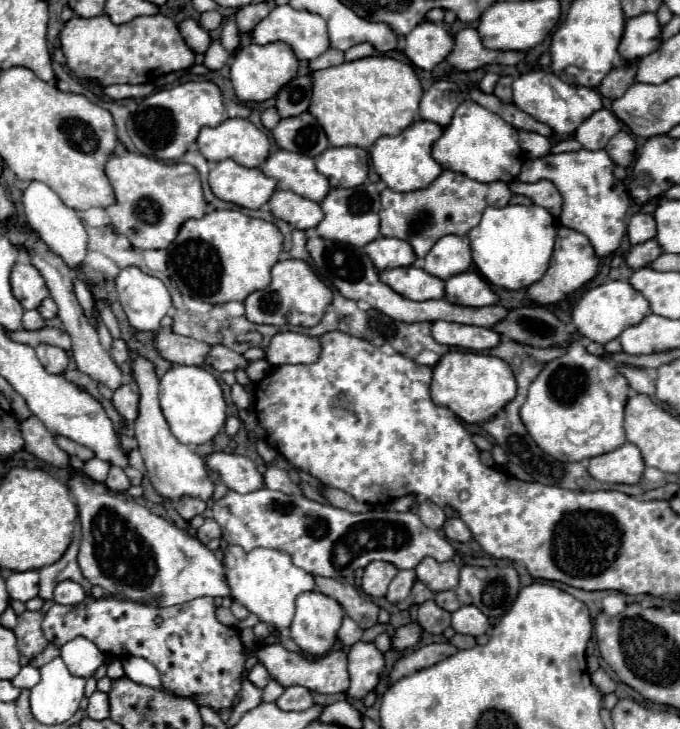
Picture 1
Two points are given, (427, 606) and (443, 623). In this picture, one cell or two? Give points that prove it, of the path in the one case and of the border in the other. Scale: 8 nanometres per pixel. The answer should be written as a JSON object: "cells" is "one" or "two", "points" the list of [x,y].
{"cells":"one","points":[[431,619]]}

